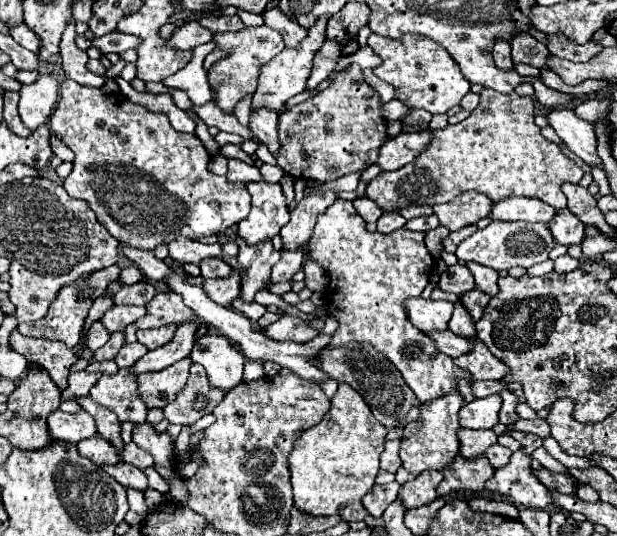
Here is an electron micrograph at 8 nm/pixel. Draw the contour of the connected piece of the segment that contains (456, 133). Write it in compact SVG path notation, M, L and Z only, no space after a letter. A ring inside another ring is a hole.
M482 88L480 104L464 122L456 126L446 126L444 140L434 140L428 152L420 154L414 162L406 164L396 172L382 172L374 180L370 180L366 198L374 200L382 210L396 212L398 208L410 204L434 206L440 202L450 202L464 190L476 190L492 198L492 202L508 196L528 196L528 198L538 198L554 208L566 208L566 196L562 194L560 184L562 182L578 184L582 174L584 174L582 168L574 160L562 154L558 146L542 138L540 128L534 124L534 102L530 96L518 96L516 92L500 94L494 92L492 88Z

